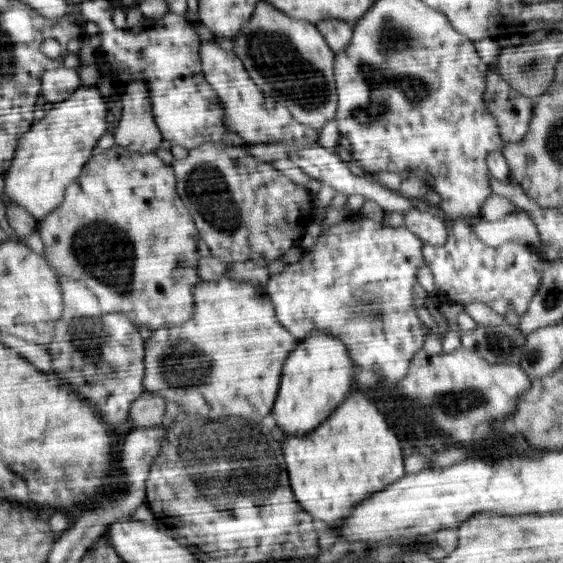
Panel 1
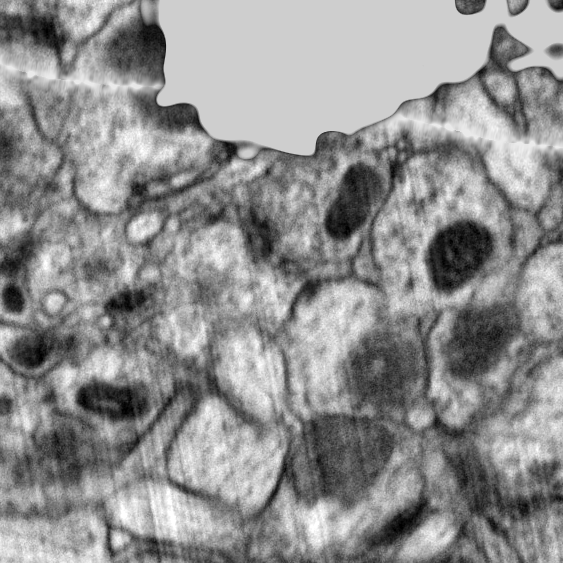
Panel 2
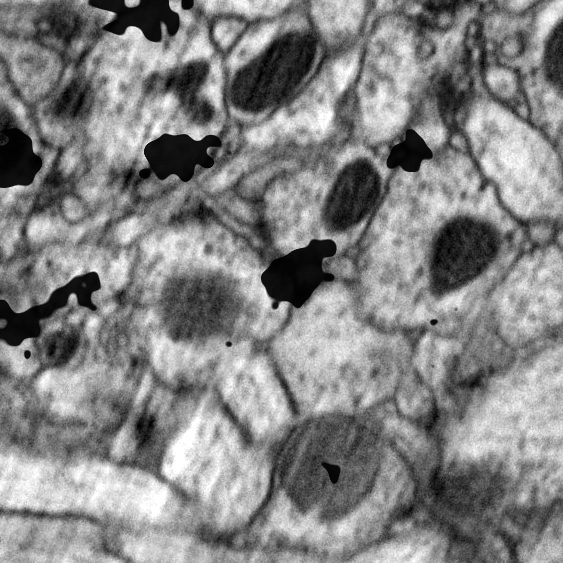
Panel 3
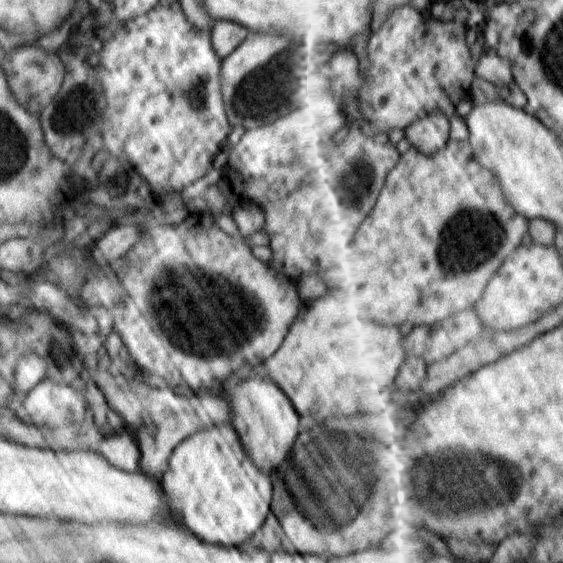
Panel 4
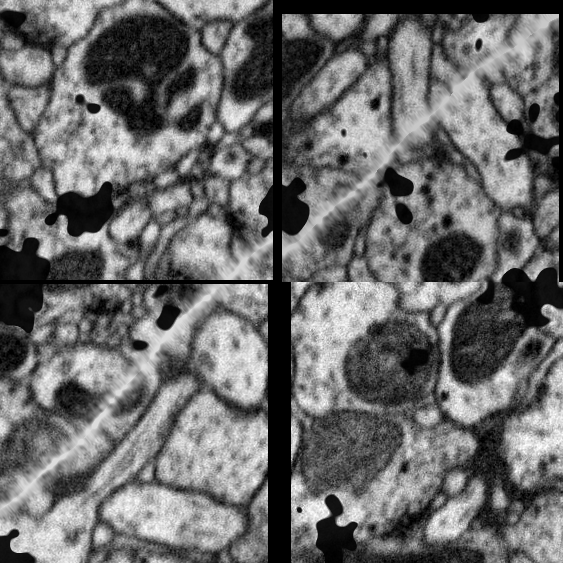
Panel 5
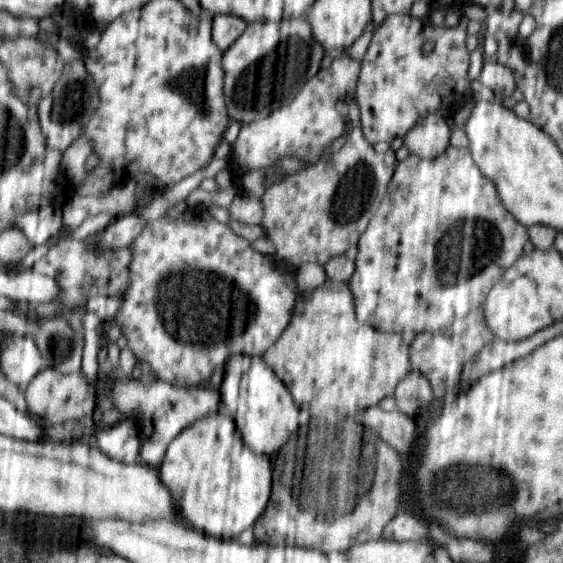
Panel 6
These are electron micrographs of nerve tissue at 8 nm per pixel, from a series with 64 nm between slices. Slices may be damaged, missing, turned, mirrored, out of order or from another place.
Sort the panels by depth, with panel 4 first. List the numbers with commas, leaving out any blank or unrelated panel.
4, 6, 3, 1, 2, 5

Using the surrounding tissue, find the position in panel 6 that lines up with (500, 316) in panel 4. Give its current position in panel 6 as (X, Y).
(501, 323)

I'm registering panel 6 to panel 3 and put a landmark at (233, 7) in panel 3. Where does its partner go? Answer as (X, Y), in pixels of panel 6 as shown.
(233, 7)

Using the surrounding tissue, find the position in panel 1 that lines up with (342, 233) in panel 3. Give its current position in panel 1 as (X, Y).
(220, 233)

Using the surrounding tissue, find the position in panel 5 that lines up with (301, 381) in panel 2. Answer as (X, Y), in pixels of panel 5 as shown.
(310, 376)

